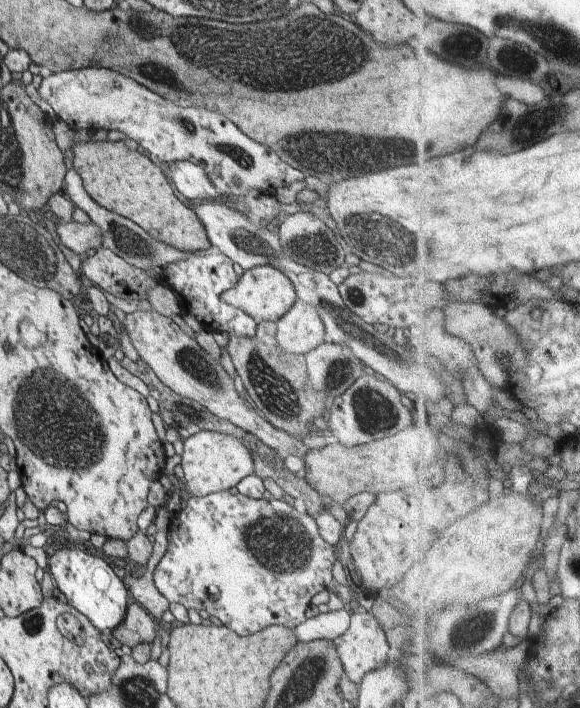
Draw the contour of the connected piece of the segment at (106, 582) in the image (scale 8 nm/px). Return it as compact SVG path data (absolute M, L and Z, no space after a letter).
M63 547L48 558L47 565L51 577L56 580L56 586L58 586L60 592L100 632L113 631L124 620L132 597L126 590L121 572L112 569L104 559L91 555L82 548Z

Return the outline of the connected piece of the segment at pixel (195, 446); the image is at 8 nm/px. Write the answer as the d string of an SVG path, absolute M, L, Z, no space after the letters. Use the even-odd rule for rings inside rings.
M205 428L182 441L184 452L182 452L180 464L184 472L184 483L181 483L181 488L186 497L203 497L228 491L246 476L255 474L254 458L250 450L240 442L240 438L234 435L208 431Z

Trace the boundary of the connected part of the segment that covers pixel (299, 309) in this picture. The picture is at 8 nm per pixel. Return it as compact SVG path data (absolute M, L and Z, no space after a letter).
M295 302L292 308L277 320L279 346L284 352L306 355L326 342L326 330L316 310L308 310L304 302Z

